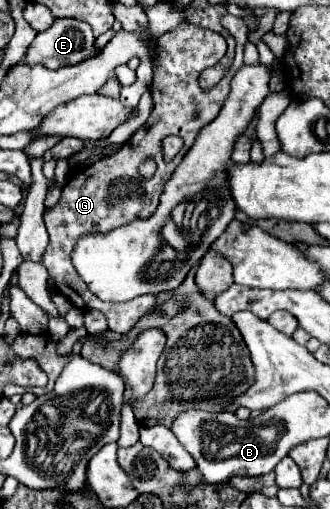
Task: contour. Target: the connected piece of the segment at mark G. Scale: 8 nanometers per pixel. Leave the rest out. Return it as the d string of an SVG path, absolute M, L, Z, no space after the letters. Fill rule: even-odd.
M181 24L177 30L169 30L169 34L163 34L159 38L159 56L155 56L152 61L153 80L151 84L151 94L153 94L153 112L148 120L138 129L131 138L129 144L125 144L117 154L99 160L87 168L95 168L95 172L87 172L87 168L75 172L69 182L63 188L61 200L57 206L45 212L45 226L51 236L51 242L45 250L43 264L49 272L51 278L55 278L55 290L63 294L69 302L73 302L77 308L97 308L101 310L108 321L108 328L118 333L124 334L129 331L145 312L149 312L157 300L153 294L137 296L131 302L123 304L113 304L113 302L101 302L93 292L85 286L81 276L71 264L71 250L77 242L77 238L85 232L109 232L117 226L123 226L135 218L149 218L157 206L159 206L159 196L163 192L165 182L171 178L173 170L181 162L181 156L187 154L187 150L193 146L199 130L207 126L215 116L219 114L227 94L229 94L229 84L235 76L235 72L243 66L243 46L237 46L237 56L231 64L229 74L223 76L223 80L211 88L211 90L201 90L199 88L199 74L205 68L215 66L227 52L227 44L221 34L193 26L193 24ZM165 136L181 136L183 138L183 148L179 154L171 160L163 160L163 150L161 150L161 140ZM145 158L155 158L157 162L157 172L153 178L145 180L139 176L137 168Z

